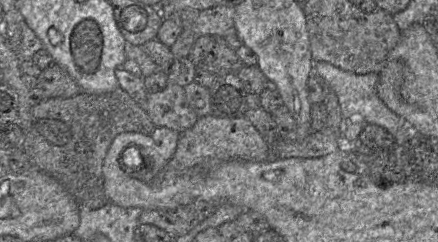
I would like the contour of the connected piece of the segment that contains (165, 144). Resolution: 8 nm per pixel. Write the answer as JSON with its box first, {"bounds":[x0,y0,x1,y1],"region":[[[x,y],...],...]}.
{"bounds":[136,127,179,182],"region":[[[155,127],[151,137],[154,144],[149,155],[149,165],[136,171],[139,173],[136,179],[143,182],[151,182],[168,164],[176,150],[179,133],[165,127]]]}

